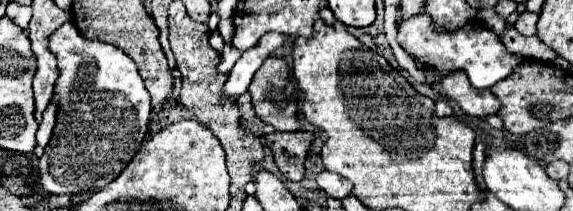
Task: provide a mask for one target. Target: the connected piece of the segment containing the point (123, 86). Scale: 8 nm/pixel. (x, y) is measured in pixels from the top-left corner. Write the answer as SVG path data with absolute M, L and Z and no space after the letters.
M67 21L49 39L59 61L57 125L39 159L41 187L51 195L99 191L121 175L137 153L137 85L143 85L137 65L121 49L85 39Z

